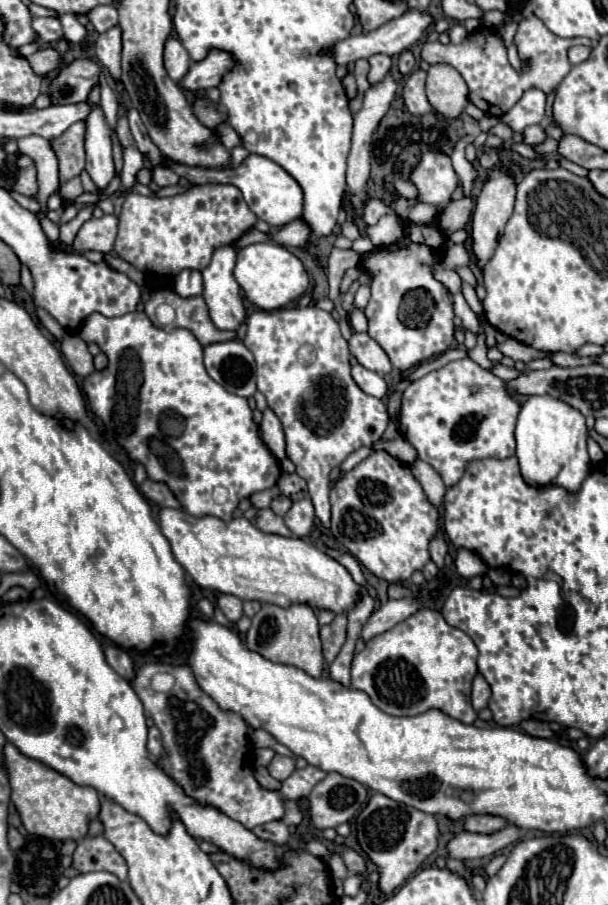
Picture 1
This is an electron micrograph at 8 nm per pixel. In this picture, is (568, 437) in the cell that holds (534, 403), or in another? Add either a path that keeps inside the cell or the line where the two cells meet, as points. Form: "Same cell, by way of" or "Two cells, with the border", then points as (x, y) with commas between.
Same cell, by way of (561, 416), (565, 433)

